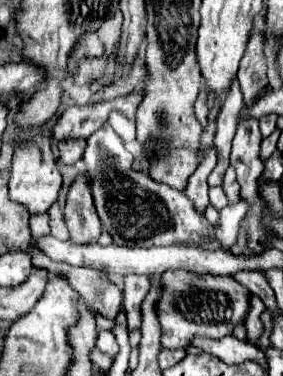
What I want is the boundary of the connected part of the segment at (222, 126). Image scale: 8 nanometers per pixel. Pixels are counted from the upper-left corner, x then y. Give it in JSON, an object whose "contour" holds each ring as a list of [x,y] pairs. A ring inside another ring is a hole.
{"contour":[[[238,81],[231,85],[231,91],[227,95],[227,99],[223,101],[219,115],[217,115],[217,131],[215,131],[215,147],[217,147],[217,167],[211,171],[209,175],[209,185],[221,185],[223,183],[223,175],[229,167],[229,153],[231,153],[231,141],[237,129],[237,119],[239,113],[243,109],[244,100],[240,90]]]}

